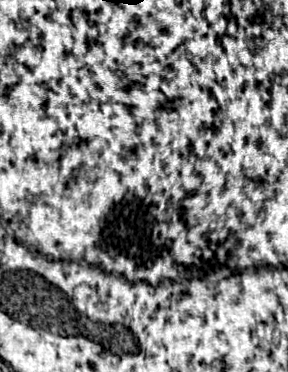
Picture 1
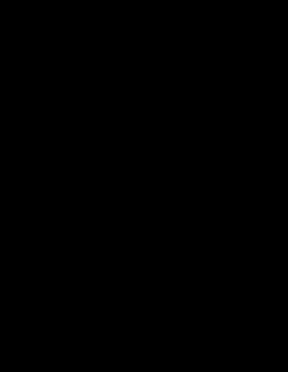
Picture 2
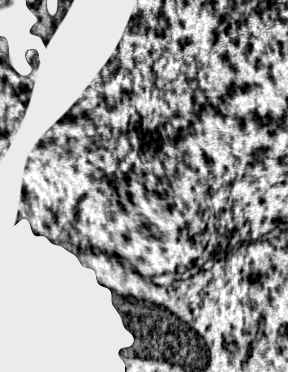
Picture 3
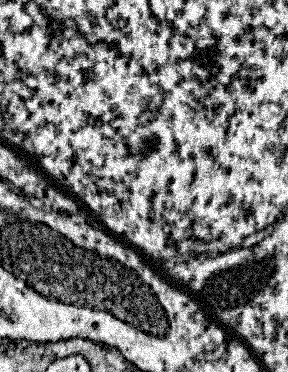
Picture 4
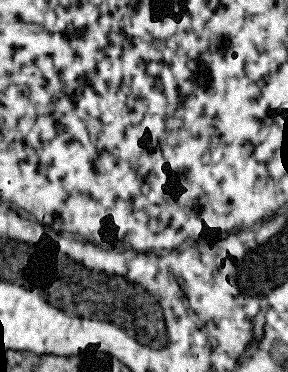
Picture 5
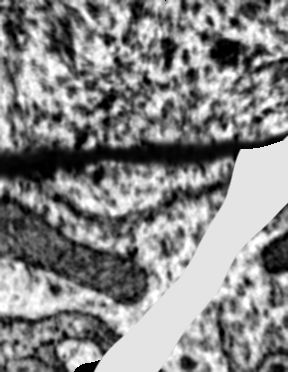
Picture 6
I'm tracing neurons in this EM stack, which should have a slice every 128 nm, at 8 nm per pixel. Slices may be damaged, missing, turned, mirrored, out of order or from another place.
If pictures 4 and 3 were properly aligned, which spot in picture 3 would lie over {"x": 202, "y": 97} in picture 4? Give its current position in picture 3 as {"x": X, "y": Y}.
{"x": 236, "y": 96}

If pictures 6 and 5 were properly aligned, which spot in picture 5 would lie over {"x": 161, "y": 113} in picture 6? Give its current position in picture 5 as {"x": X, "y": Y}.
{"x": 172, "y": 96}

